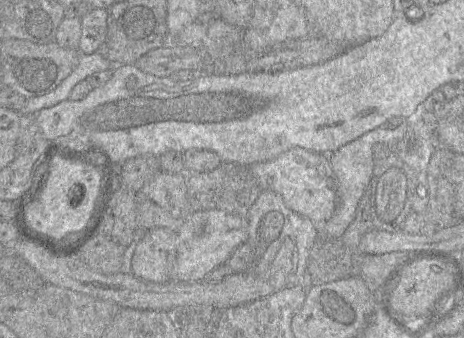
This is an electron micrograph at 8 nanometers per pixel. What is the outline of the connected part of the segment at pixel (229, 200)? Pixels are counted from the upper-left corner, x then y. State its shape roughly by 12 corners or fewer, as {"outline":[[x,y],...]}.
{"outline":[[250,167],[187,174],[192,211],[246,218],[261,191]]}

